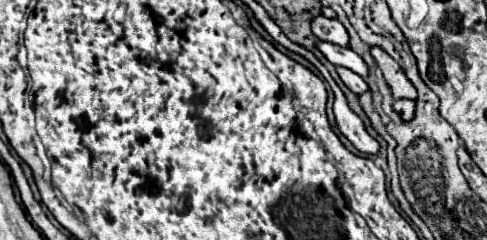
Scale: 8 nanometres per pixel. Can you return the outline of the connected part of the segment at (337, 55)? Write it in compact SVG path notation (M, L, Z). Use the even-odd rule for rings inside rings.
M316 40L316 48L326 56L326 60L330 64L344 66L344 68L356 72L362 78L368 76L368 68L366 68L364 60L356 52L352 52L350 48L342 48L342 46L336 46L336 44L330 44L330 42L322 42L322 40Z

